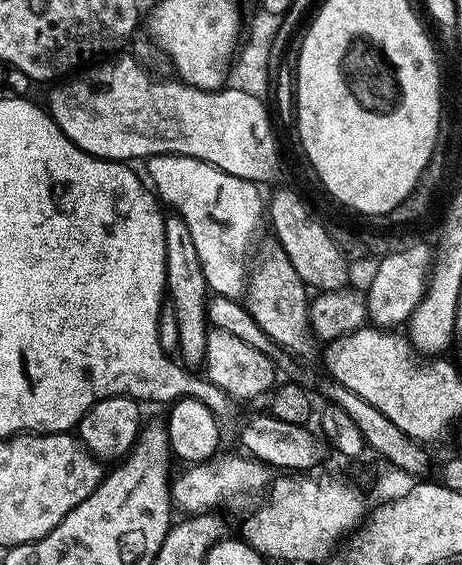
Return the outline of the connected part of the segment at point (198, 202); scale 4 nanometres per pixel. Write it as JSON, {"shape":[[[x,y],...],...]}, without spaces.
{"shape":[[[149,156],[146,164],[146,179],[156,197],[189,226],[208,289],[216,296],[242,297],[255,235],[265,224],[265,196],[259,193],[260,185],[225,174],[225,170],[209,162],[188,156]]]}

